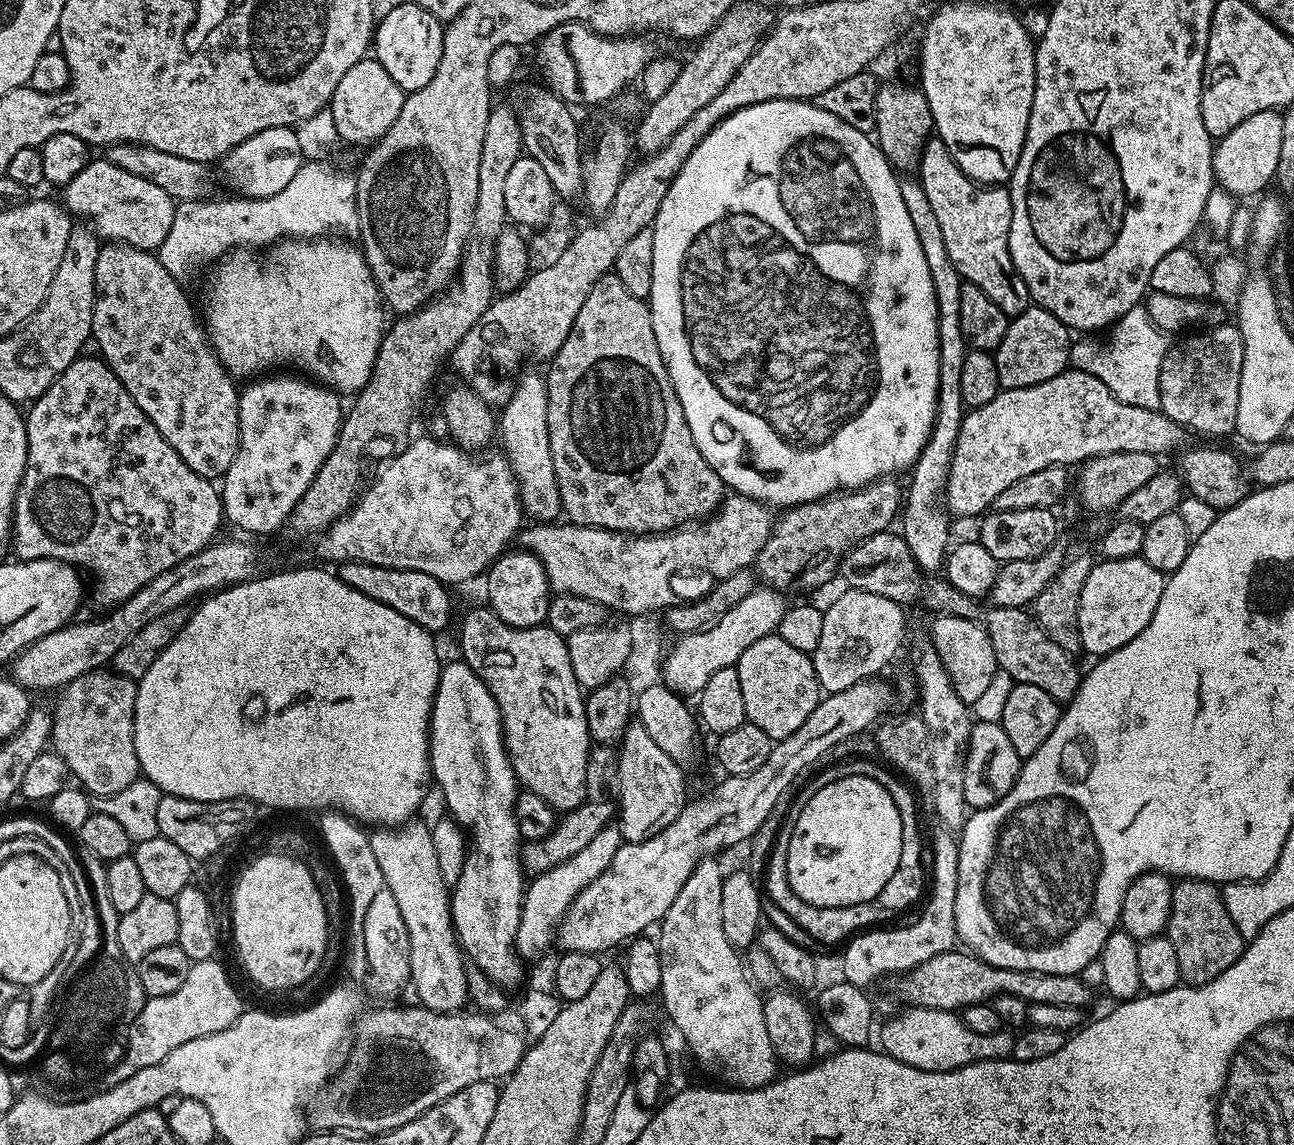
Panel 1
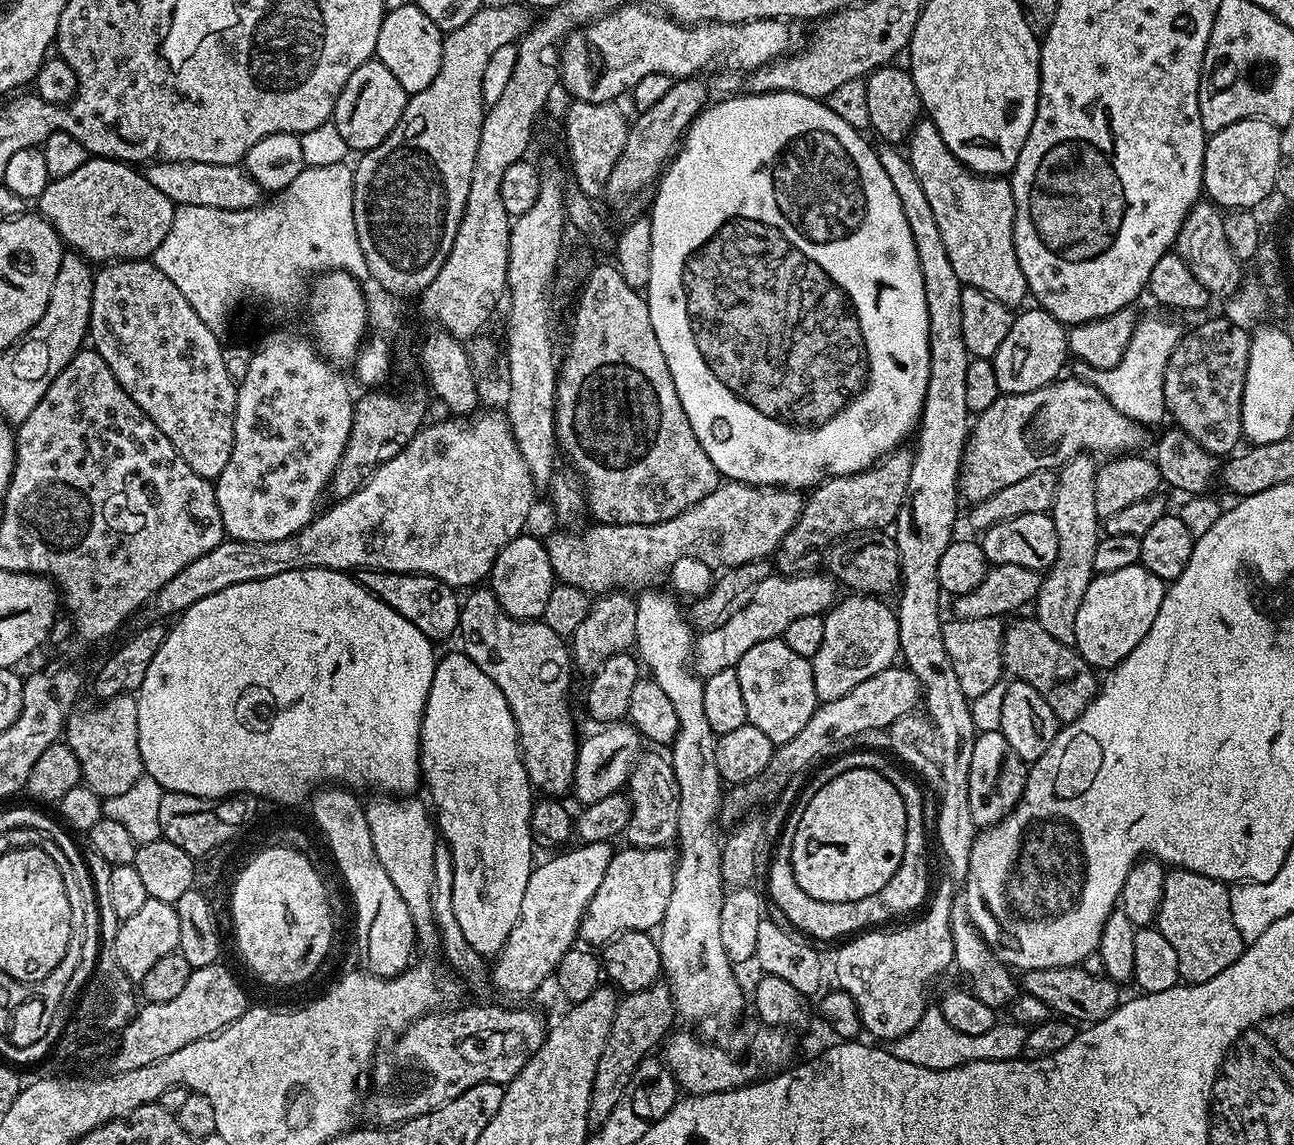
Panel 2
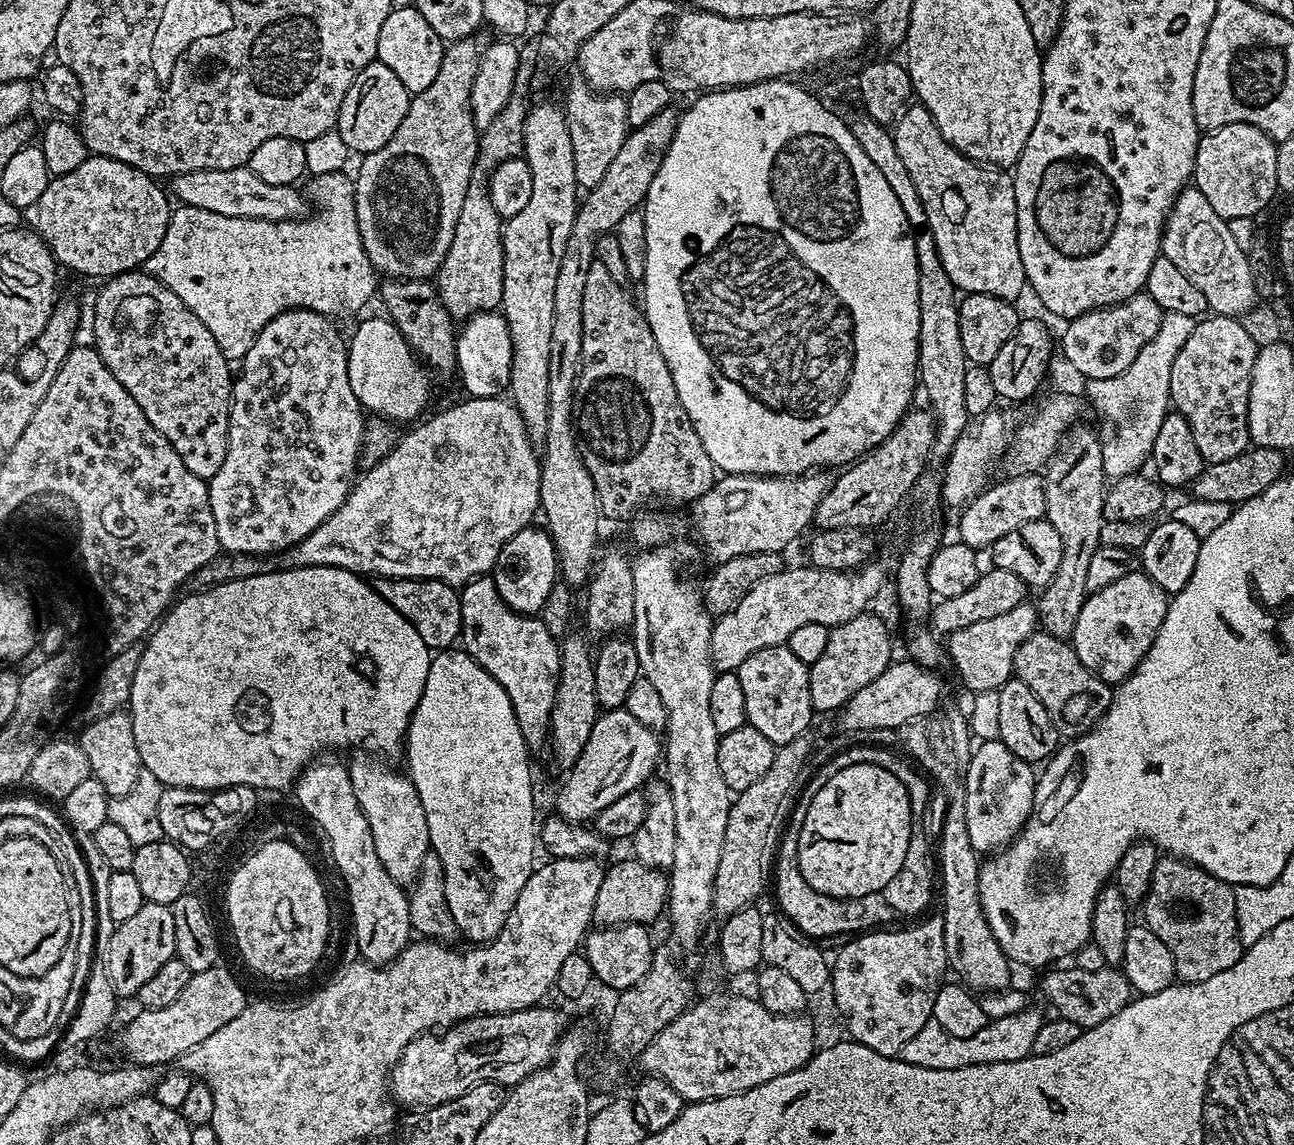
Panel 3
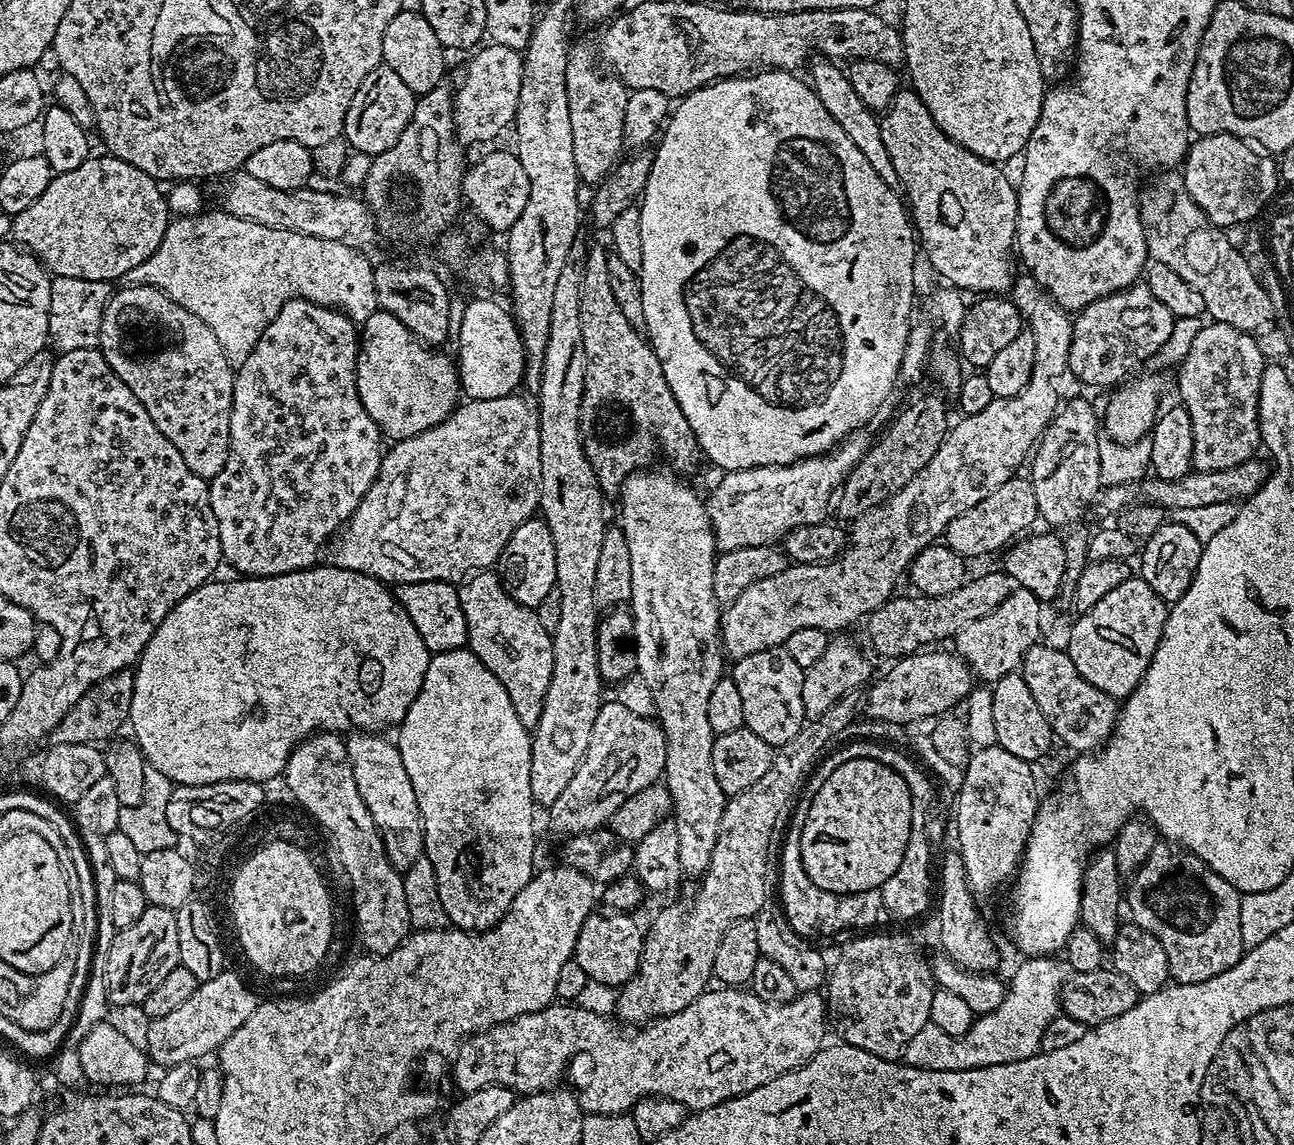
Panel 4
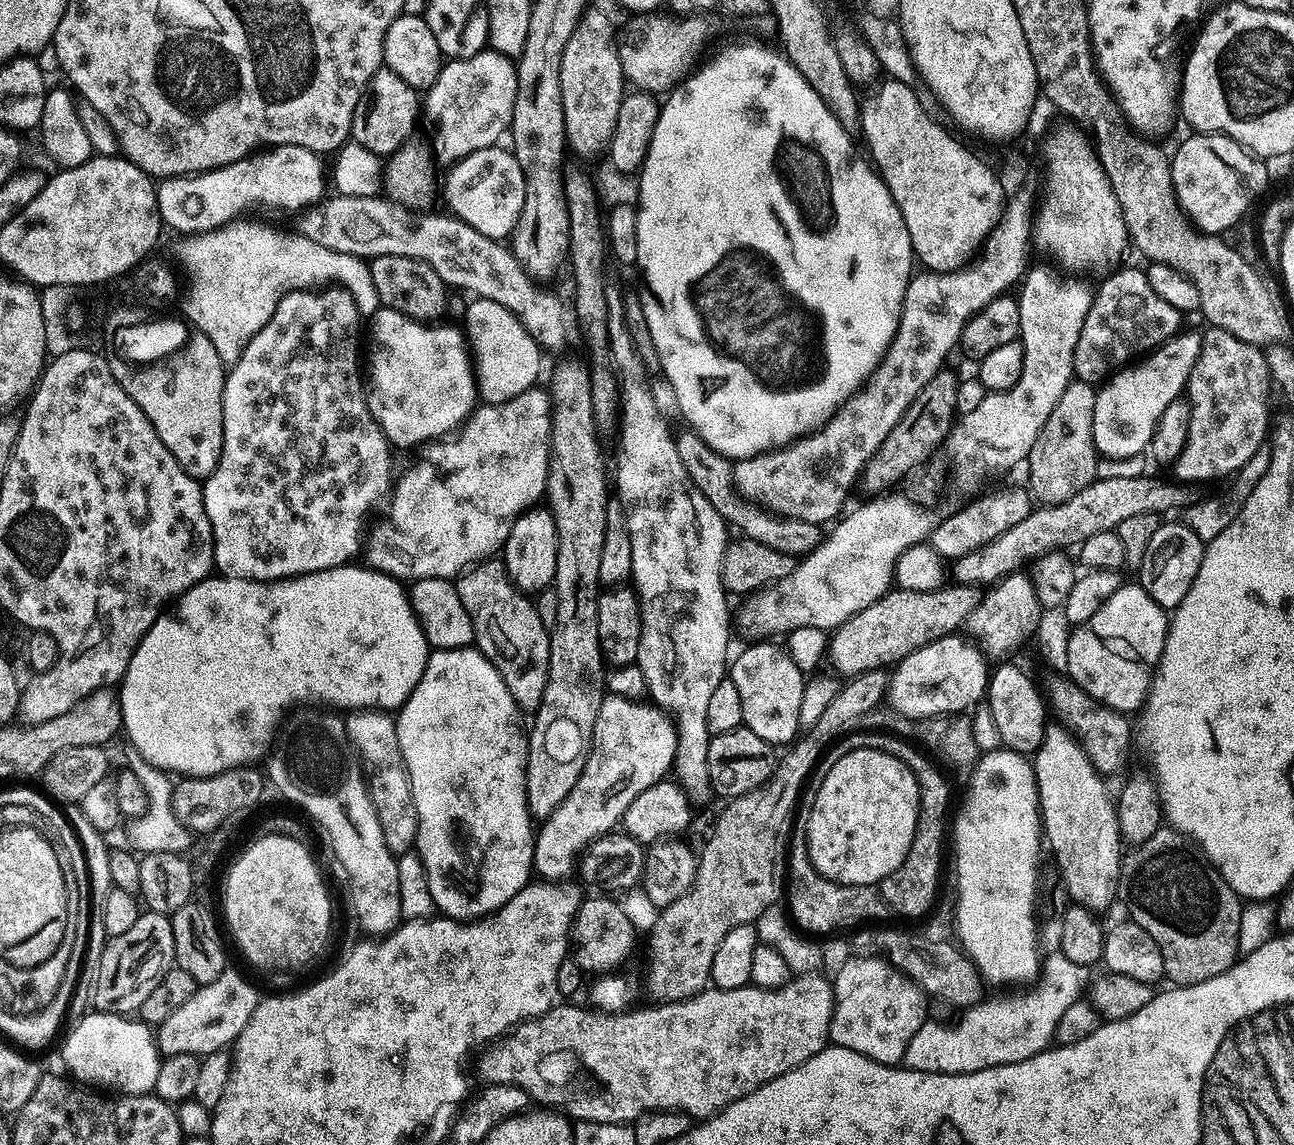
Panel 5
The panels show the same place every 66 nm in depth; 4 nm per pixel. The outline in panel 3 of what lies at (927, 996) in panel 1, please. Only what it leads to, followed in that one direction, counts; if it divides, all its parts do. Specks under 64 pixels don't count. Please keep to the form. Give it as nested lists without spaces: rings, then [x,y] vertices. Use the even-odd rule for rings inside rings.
[[[1075,966],[1057,967],[1044,980],[1044,996],[1057,1008],[1058,1016],[1068,1019],[1081,1028],[1093,1028],[1106,1018],[1114,1018],[1118,1010],[1125,1008],[1134,999],[1130,982],[1119,967],[1109,966],[1102,970],[1082,970]]]

